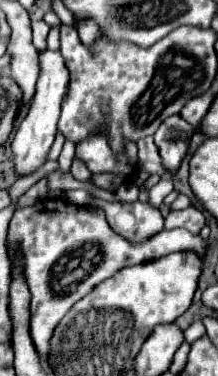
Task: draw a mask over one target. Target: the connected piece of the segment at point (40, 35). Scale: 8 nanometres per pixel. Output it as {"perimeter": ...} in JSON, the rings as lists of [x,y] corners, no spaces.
{"perimeter":[[[33,21],[31,25],[33,25],[33,43],[39,51],[43,51],[47,47],[45,41],[47,41],[47,33],[49,33],[49,25],[45,21]]]}

